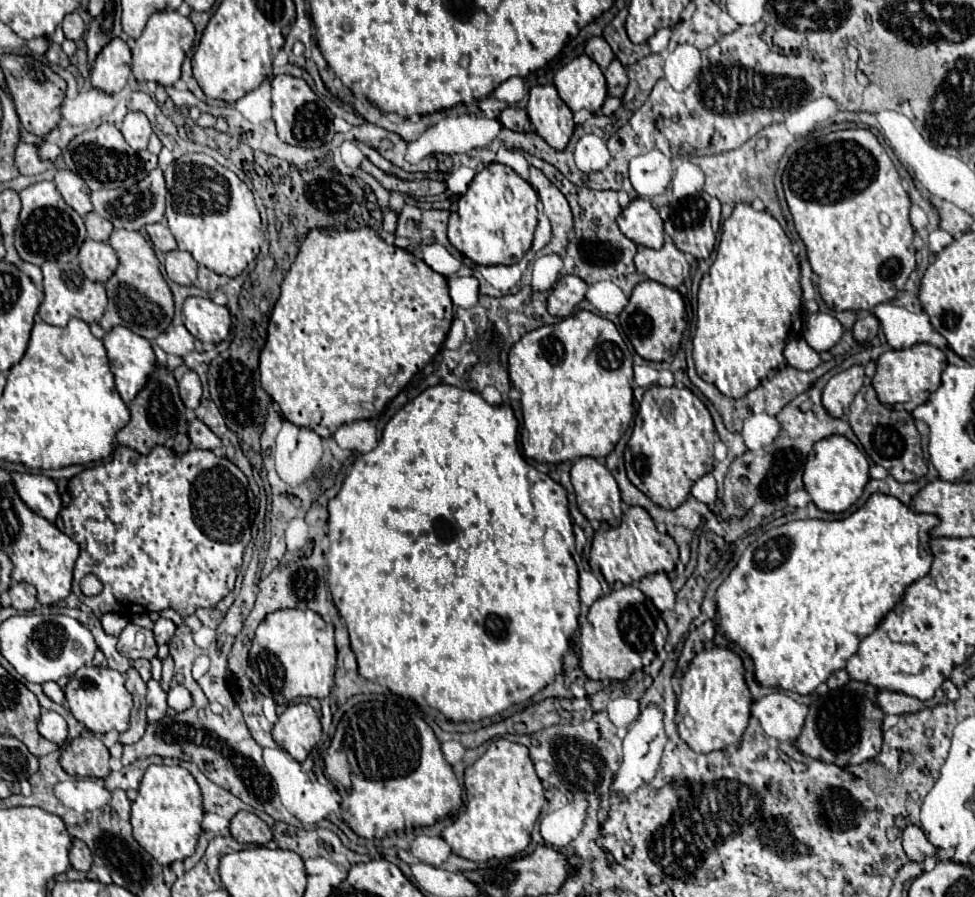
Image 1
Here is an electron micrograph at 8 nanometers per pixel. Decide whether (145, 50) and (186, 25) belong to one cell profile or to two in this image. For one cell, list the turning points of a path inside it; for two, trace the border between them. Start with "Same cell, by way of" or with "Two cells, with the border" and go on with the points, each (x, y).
Same cell, by way of (146, 51)

